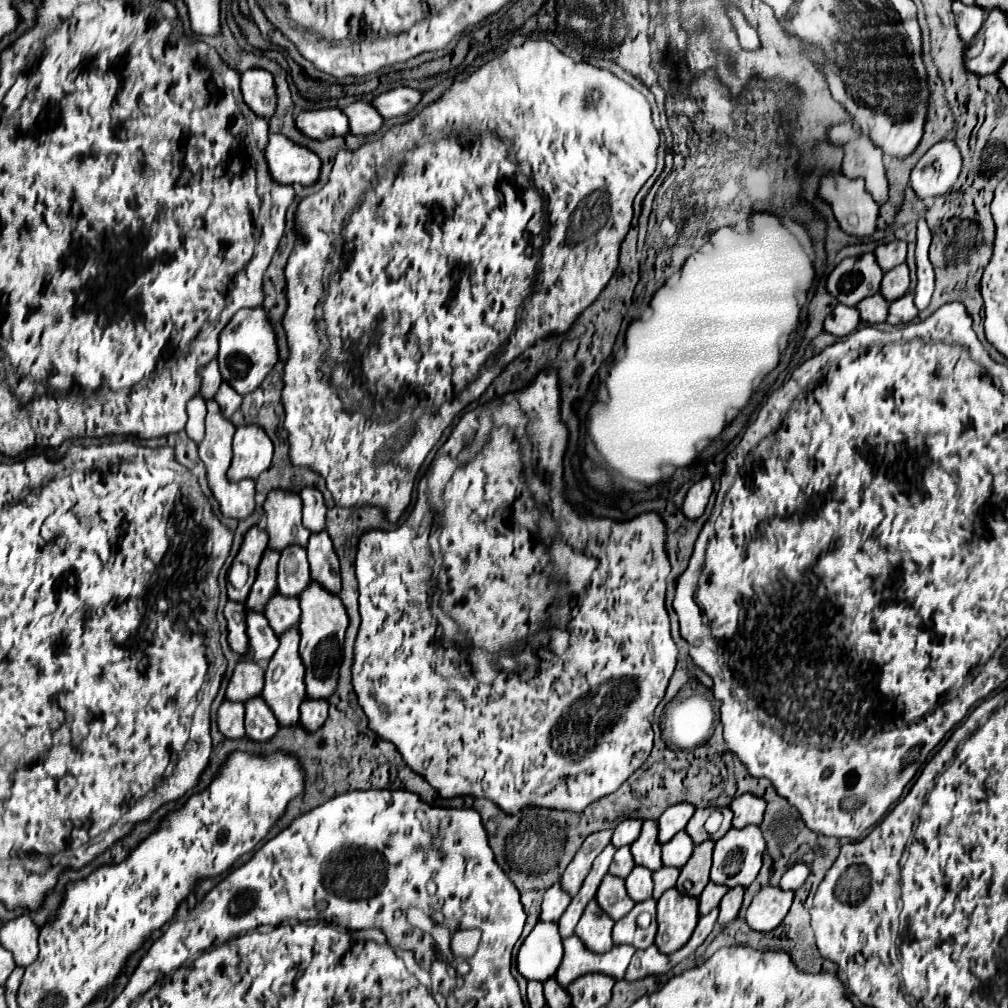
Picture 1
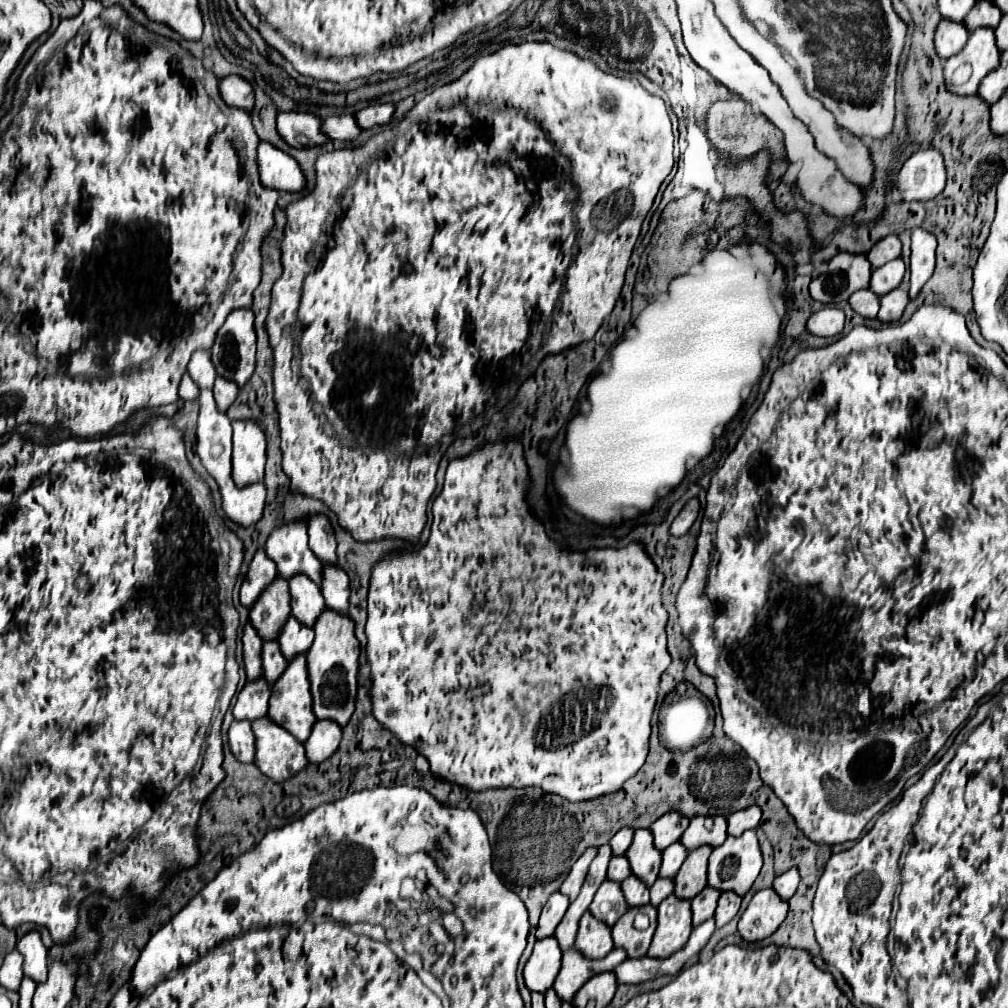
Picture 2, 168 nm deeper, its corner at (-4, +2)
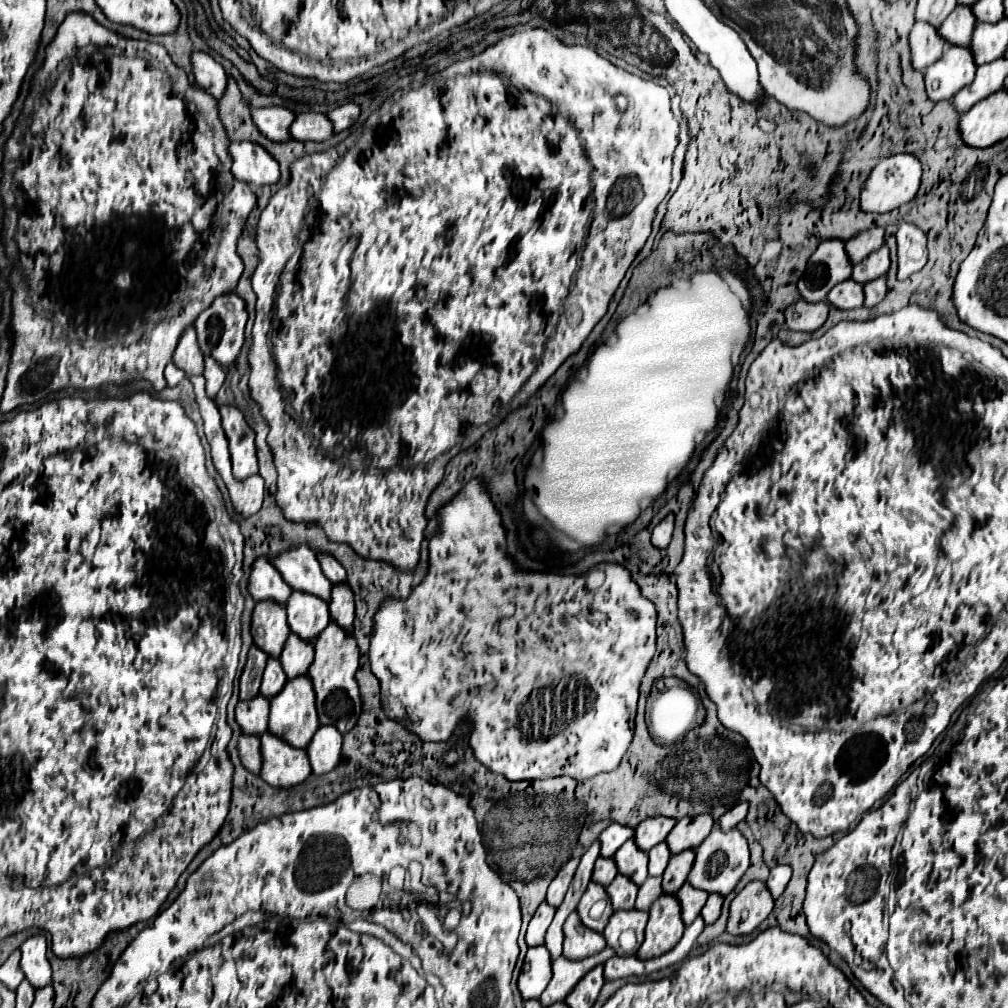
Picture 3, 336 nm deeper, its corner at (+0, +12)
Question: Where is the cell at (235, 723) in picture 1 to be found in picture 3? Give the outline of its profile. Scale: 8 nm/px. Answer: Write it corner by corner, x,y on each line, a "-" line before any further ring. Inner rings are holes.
241,734
239,738
239,758
245,764
245,768
253,774
259,774
261,770
261,744
259,738

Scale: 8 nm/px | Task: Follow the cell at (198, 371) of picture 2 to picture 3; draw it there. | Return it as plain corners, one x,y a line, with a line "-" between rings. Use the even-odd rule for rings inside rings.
193,326
185,328
185,332
181,334
177,348
173,352
173,362
179,368
183,368
187,376
203,374
203,354
197,346
197,336
193,332

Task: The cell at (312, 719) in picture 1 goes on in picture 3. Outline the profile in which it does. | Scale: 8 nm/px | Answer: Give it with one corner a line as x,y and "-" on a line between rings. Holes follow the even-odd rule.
321,726
317,730
311,744
307,746
307,756
311,760
313,774
317,774
317,776
327,774
339,764
341,744
343,744
343,736
337,732
337,728

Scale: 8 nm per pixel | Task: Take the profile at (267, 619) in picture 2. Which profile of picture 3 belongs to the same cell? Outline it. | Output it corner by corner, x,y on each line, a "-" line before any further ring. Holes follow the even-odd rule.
259,602
253,610
251,634
257,648
261,648
271,658
279,658
281,648
291,634
285,620
285,606
273,602

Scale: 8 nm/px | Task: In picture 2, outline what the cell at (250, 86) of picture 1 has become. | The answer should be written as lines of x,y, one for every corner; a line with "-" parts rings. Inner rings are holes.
225,76
221,78
219,84
221,96
229,106
237,106
243,110
253,110
255,106
255,94
253,94
253,86
249,80
241,78
241,76

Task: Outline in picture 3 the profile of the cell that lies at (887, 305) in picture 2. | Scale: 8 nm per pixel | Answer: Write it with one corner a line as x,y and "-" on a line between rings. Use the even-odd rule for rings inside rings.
881,276
877,280
871,280
869,284
863,284
863,294
865,294
865,300
863,300
863,306
865,308
877,306
885,298
885,294
887,294
885,276

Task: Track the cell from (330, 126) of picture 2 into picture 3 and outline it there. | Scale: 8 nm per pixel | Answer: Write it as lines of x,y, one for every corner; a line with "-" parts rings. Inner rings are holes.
305,112
295,116
293,124
289,126
289,134
293,140
299,140
299,142
307,142
307,140
323,142
333,136
333,124
327,120
325,114

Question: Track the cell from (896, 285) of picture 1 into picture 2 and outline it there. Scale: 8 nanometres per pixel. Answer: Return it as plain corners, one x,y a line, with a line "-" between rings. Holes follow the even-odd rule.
897,258
897,260
893,260
893,262
889,262
889,264
873,270
869,288
877,296
889,294
889,290
895,290
903,282
903,276
905,276
905,264
903,264
901,258

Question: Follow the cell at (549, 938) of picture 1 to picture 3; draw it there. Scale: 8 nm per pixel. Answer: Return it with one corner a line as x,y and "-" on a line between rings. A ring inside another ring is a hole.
545,946
529,948
521,974
519,974
519,992
523,1000
539,998
551,980
551,958

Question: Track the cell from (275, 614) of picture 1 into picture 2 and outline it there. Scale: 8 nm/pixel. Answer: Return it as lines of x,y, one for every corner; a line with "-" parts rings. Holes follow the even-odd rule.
289,616
289,622
285,622
285,626
281,628
281,638
279,646
283,656
289,660
299,652
307,652
311,642
313,642
313,628
309,626
301,626
301,622
297,622
297,618

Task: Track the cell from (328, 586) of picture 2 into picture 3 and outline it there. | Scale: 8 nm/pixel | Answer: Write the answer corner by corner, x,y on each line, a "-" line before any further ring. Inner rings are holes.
347,584
333,586
331,604
329,604
331,620
343,628
347,634
353,634
353,616
355,616
355,604
353,604
353,592

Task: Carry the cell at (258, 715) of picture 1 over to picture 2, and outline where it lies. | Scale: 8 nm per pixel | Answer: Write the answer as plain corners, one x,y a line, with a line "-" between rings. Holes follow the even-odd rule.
269,716
253,722
255,764
263,774
281,782
307,764
305,748

